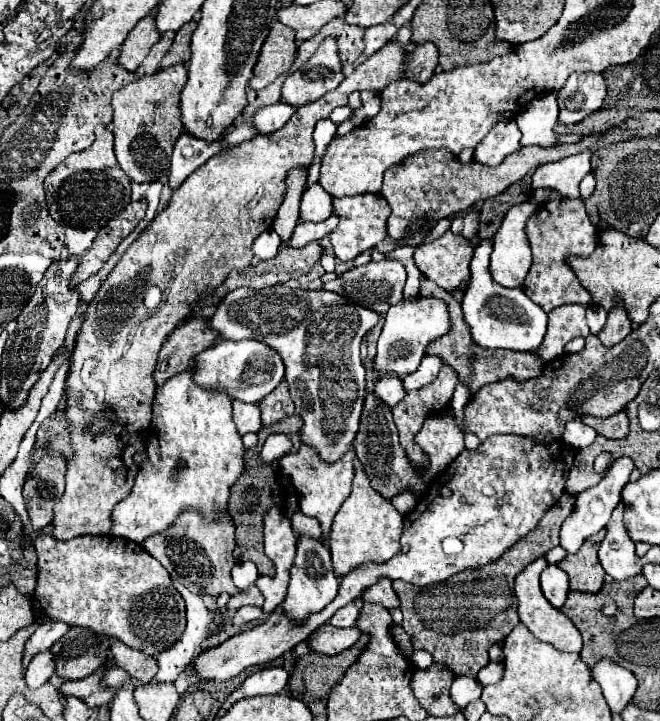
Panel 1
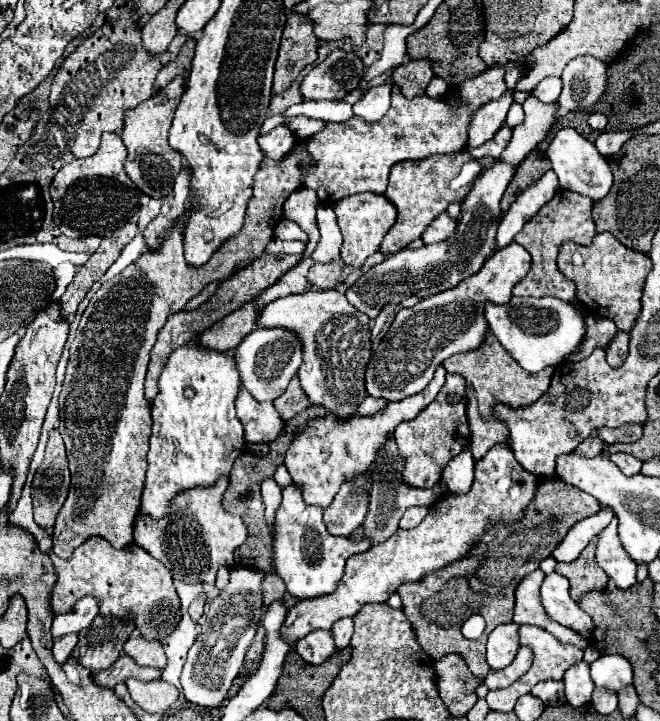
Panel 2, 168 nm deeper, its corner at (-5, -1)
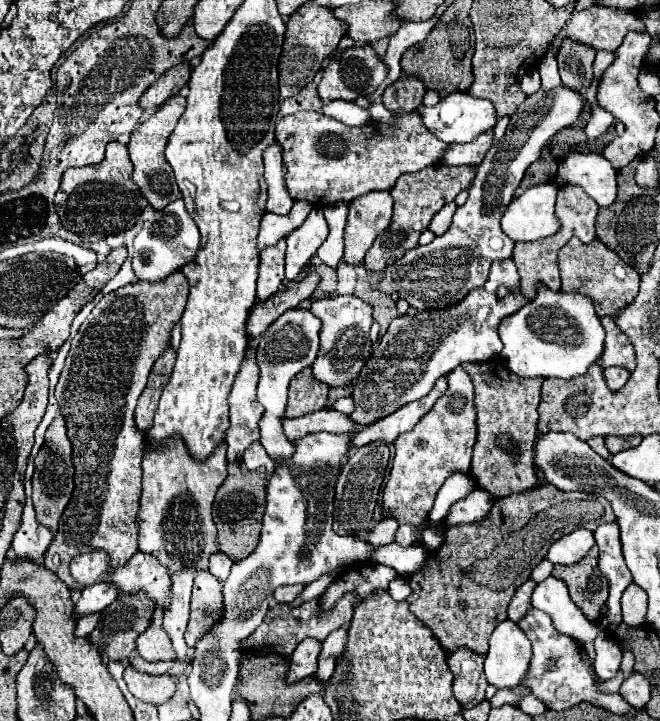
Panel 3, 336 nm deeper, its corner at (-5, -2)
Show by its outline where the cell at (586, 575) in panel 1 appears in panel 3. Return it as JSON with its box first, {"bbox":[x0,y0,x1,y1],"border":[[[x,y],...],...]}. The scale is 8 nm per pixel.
{"bbox":[552,545,608,623],"border":[[[594,545],[590,549],[590,553],[580,563],[574,563],[574,565],[554,565],[552,575],[556,579],[562,579],[568,585],[570,597],[576,603],[576,607],[584,613],[584,617],[588,621],[594,621],[596,623],[600,619],[602,607],[604,607],[606,599],[608,599],[608,581],[606,581],[606,577],[598,569],[598,547]]]}

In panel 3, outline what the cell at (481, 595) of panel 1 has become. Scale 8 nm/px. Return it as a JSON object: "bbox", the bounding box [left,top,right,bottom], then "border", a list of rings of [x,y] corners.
{"bbox":[406,483,616,655],"border":[[[550,483],[532,489],[532,493],[520,493],[520,495],[496,499],[492,513],[488,521],[484,521],[484,525],[456,525],[446,529],[444,547],[428,557],[428,565],[424,567],[424,573],[416,573],[416,577],[410,579],[412,595],[406,599],[406,603],[410,611],[434,631],[434,637],[448,653],[456,651],[458,647],[468,647],[480,655],[486,655],[488,639],[492,631],[496,629],[498,623],[506,619],[508,601],[512,599],[514,591],[524,581],[530,579],[532,569],[546,557],[548,547],[578,527],[586,527],[594,531],[598,525],[610,521],[616,521],[616,515],[610,503],[604,501],[602,497],[592,493],[580,493],[580,491],[564,493]]]}

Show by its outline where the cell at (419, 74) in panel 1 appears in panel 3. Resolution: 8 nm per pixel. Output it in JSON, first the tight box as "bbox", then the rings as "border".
{"bbox":[382,77,426,113],"border":[[[402,77],[400,81],[396,81],[396,85],[384,91],[382,103],[386,109],[396,113],[412,113],[422,103],[424,93],[426,93],[426,87],[422,81],[412,77]]]}

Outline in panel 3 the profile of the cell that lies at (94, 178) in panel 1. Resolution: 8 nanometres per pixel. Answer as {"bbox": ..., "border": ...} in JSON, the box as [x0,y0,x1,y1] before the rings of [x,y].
{"bbox":[56,141,148,237],"border":[[[112,141],[106,147],[106,157],[100,165],[92,167],[70,167],[56,193],[56,209],[62,225],[80,237],[108,237],[130,229],[142,215],[148,201],[132,181],[132,163],[128,149]]]}

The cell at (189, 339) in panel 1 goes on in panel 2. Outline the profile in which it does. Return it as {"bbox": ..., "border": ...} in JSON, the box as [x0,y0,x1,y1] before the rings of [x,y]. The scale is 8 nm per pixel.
{"bbox":[198,300,260,352],"border":[[[256,300],[244,304],[242,308],[218,320],[212,328],[200,332],[198,344],[216,352],[232,350],[248,332],[256,328],[256,312],[260,312],[260,306],[256,306]]]}

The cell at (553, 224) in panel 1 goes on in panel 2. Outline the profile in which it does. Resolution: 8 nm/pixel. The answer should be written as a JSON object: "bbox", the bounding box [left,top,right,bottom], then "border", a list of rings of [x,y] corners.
{"bbox":[512,190,596,302],"border":[[[560,190],[548,204],[544,204],[544,208],[540,208],[540,212],[532,220],[528,220],[528,224],[524,224],[524,228],[514,236],[514,242],[522,244],[530,252],[532,268],[528,276],[524,276],[512,290],[514,296],[534,296],[534,298],[556,296],[564,302],[576,300],[576,284],[558,270],[556,258],[562,242],[566,240],[582,242],[584,246],[592,244],[592,238],[596,236],[592,220],[592,204],[594,202],[586,196],[580,196],[572,190]]]}

